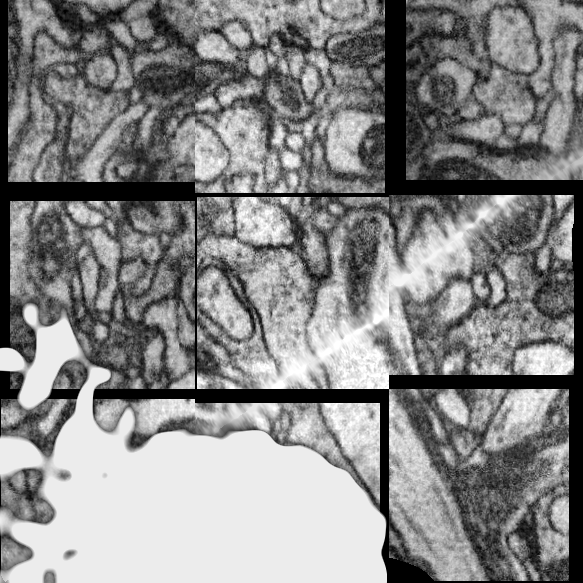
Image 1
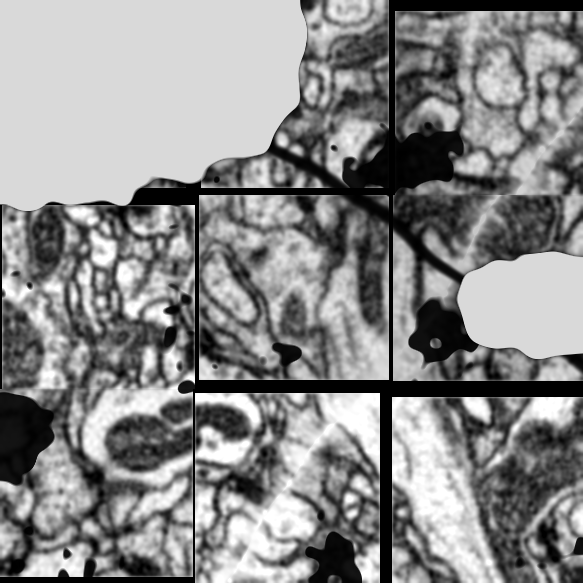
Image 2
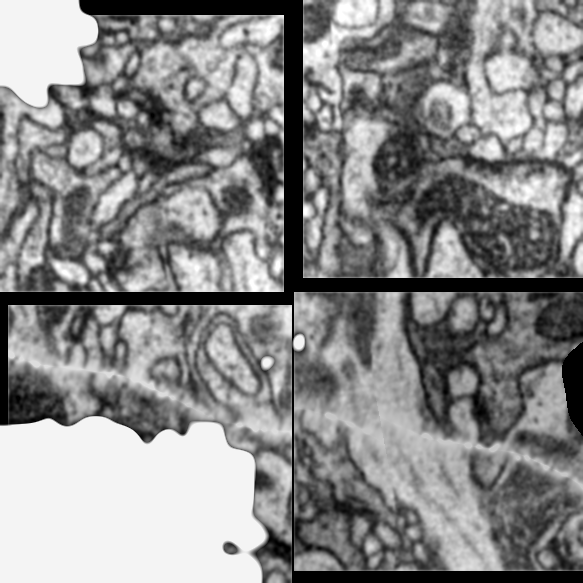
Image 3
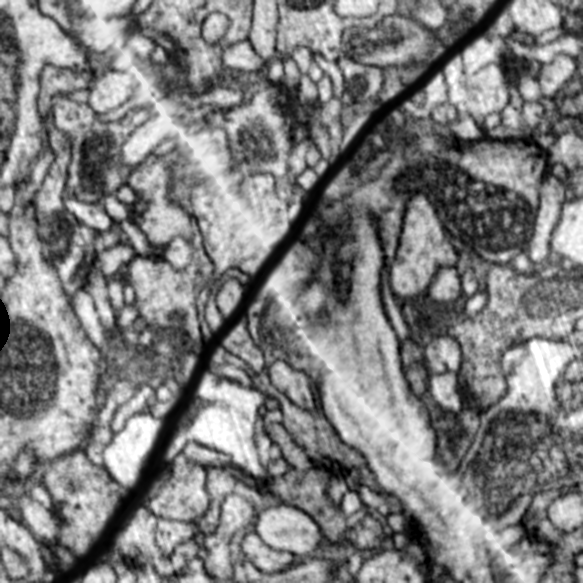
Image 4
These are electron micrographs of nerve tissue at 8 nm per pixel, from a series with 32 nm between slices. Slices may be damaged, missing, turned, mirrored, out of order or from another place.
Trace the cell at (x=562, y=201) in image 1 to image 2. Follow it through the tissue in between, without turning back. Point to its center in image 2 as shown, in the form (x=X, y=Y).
(x=573, y=196)

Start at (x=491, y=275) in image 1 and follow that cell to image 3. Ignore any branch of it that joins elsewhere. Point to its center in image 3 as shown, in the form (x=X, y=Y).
(x=498, y=324)

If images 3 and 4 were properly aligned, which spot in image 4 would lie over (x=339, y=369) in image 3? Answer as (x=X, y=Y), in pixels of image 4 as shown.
(x=311, y=317)

